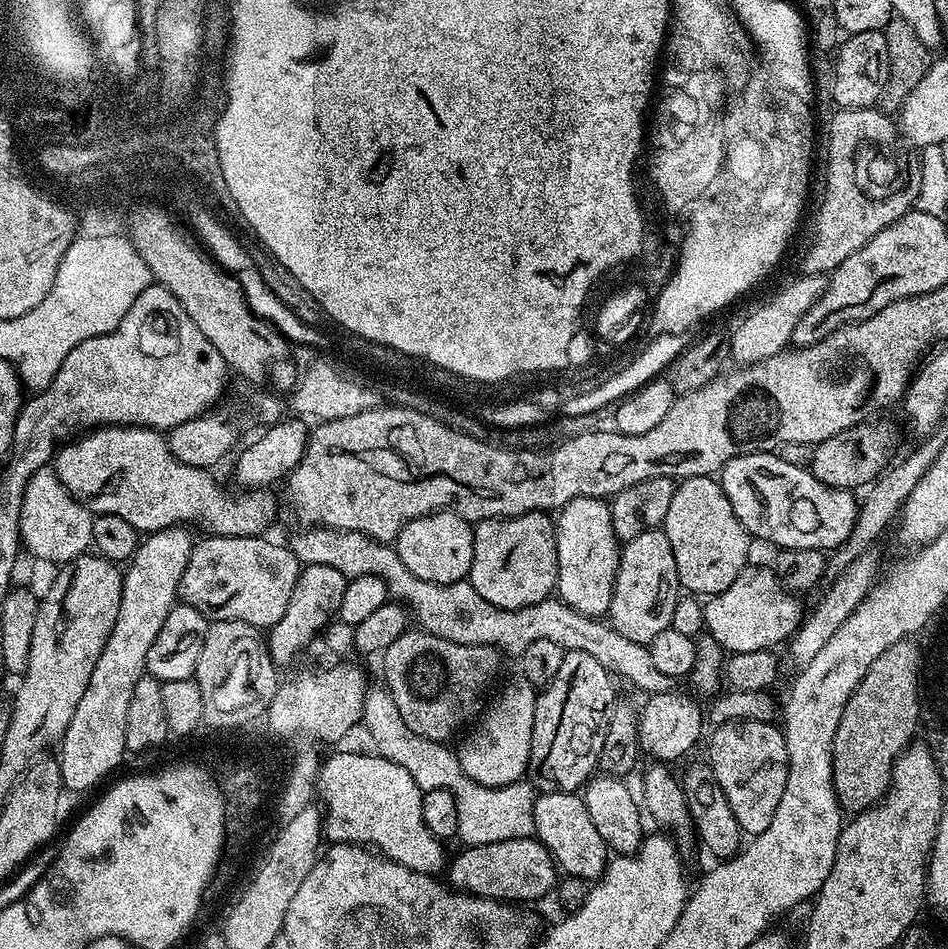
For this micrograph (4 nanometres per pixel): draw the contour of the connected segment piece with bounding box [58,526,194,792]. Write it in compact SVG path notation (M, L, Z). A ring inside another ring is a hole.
M177 526L145 535L123 569L122 602L118 606L118 618L114 618L114 630L110 630L110 638L106 638L106 646L94 666L94 674L90 674L90 686L86 686L86 694L82 694L78 701L78 710L74 710L74 718L70 718L70 726L66 726L64 738L58 745L60 783L67 791L68 788L72 792L90 791L126 757L126 713L130 707L130 694L134 691L134 682L146 674L150 646L154 646L154 638L158 638L158 630L162 630L166 614L170 614L177 603L182 570L186 570L194 543L194 536L188 531L187 527Z

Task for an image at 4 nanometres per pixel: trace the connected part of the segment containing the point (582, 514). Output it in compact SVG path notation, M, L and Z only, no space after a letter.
M598 496L574 498L559 509L554 523L559 574L557 597L584 616L603 617L612 601L622 547L614 534L611 507Z

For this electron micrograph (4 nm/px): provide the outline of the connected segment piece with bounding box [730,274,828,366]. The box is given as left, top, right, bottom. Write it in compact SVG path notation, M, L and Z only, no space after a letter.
M797 275L797 280L792 280L781 292L776 292L761 308L756 308L736 329L730 333L730 356L737 365L743 366L762 362L774 354L783 352L785 348L792 344L794 326L818 302L818 298L824 293L825 286L828 285L828 276Z

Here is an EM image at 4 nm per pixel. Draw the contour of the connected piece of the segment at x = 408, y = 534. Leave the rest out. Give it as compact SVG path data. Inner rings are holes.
M432 512L422 518L405 520L400 526L394 547L402 566L410 574L435 584L452 584L467 577L474 558L473 525L456 512Z

